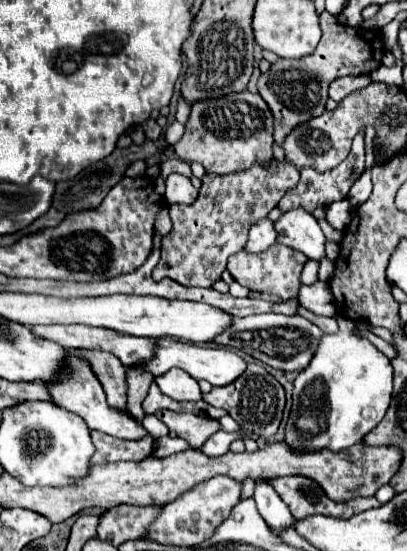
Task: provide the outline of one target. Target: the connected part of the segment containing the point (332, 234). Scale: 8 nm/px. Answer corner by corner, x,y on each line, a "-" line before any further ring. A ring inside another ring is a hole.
320,218
320,220
318,220
318,224
320,224
320,228
322,228
322,232
326,234
326,238
328,238
328,240
332,240
332,242
336,242
336,244
340,244
340,242
342,242
344,234
342,234
340,230
332,228
324,218

